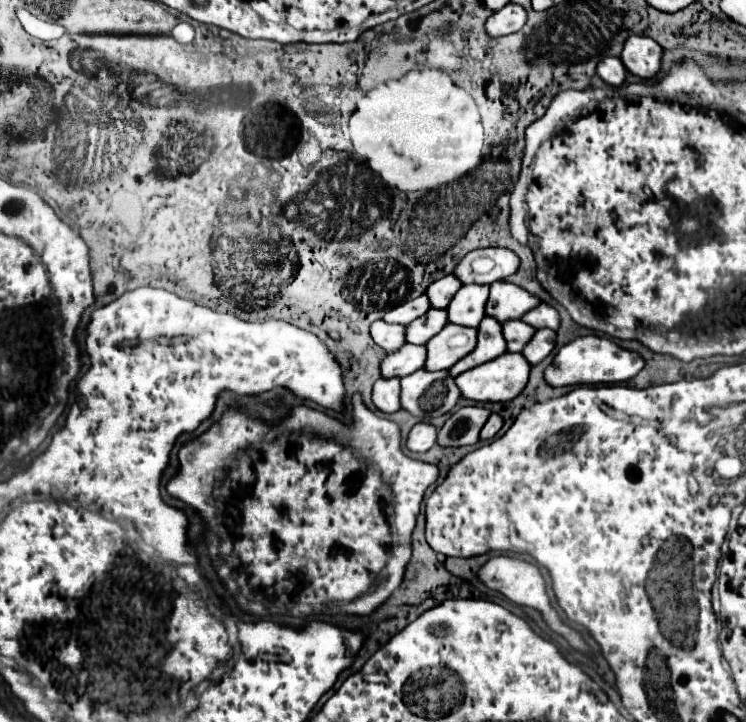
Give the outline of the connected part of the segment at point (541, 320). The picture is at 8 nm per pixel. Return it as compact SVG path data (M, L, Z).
M540 303L538 307L530 309L530 313L524 313L520 319L522 319L524 323L532 325L534 329L548 327L548 329L556 331L556 329L560 327L560 317L558 317L556 309L550 307L550 305L546 305L546 303Z

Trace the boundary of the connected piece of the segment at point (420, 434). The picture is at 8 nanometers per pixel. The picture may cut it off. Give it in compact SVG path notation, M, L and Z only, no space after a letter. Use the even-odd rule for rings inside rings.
M418 423L412 427L406 439L406 447L412 453L426 453L436 443L436 429L430 423Z

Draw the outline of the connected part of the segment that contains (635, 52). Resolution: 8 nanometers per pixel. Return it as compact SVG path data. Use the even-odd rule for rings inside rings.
M630 35L620 53L620 61L624 63L624 67L640 79L650 79L658 73L660 57L662 47L654 39L640 35Z

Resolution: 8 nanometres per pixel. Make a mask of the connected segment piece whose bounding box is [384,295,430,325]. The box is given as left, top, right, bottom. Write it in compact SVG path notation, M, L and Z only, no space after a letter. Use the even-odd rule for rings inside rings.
M420 295L418 299L406 301L406 303L394 307L394 309L390 309L390 311L384 315L384 321L386 321L386 323L396 323L396 325L408 325L408 323L412 323L414 319L426 315L428 309L430 309L428 297L426 297L426 295Z

